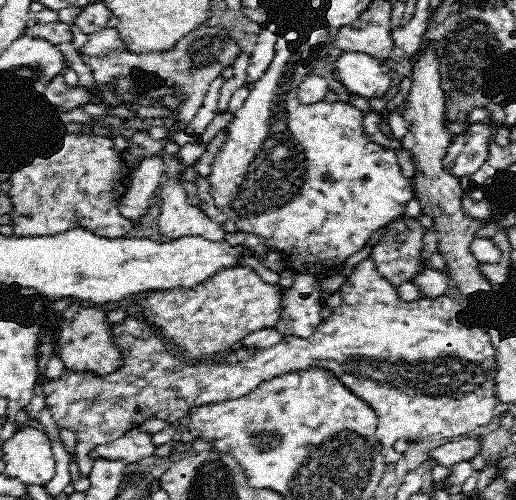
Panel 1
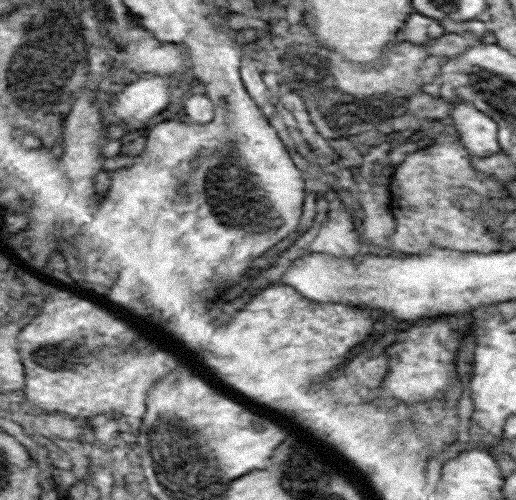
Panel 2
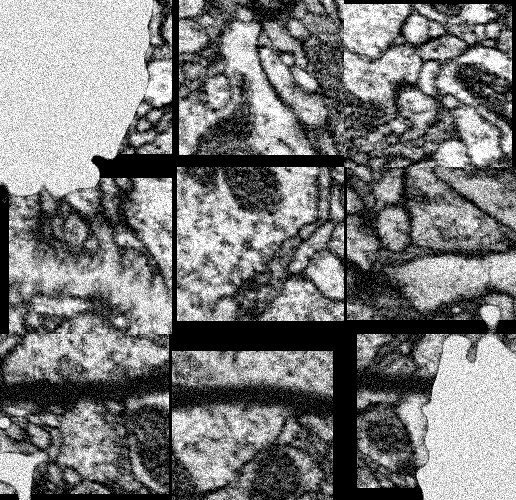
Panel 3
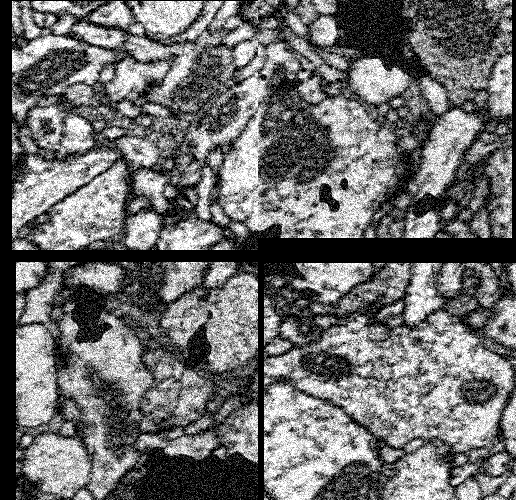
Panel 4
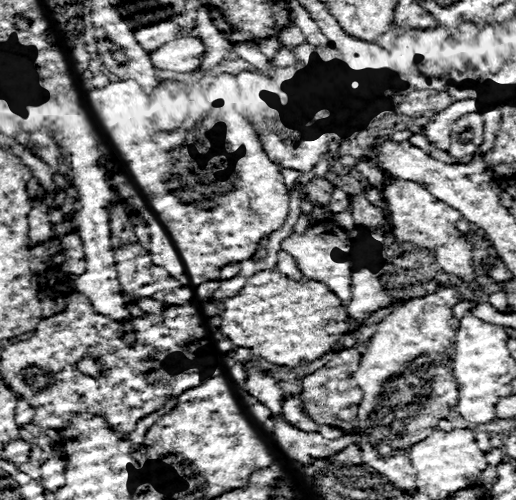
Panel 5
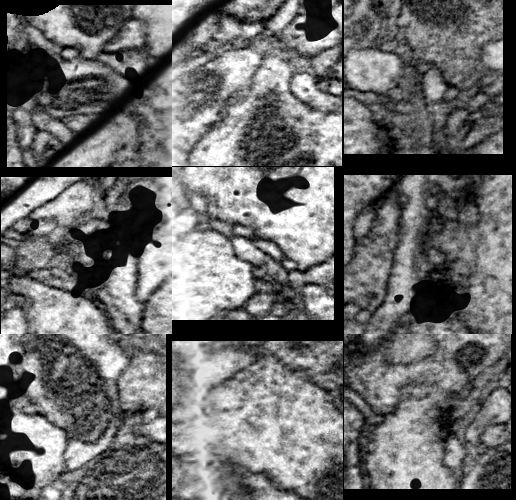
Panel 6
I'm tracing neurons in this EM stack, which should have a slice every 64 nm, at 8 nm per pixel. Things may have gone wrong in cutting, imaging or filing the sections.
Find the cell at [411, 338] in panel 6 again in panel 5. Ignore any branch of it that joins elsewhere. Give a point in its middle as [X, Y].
[88, 365]

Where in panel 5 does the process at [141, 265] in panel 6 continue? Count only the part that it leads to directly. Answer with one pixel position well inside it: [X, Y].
[323, 254]

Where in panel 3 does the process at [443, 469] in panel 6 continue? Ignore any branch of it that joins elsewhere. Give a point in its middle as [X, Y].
[89, 444]

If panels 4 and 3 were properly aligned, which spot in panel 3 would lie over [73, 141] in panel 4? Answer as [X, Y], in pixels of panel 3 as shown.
[458, 160]

